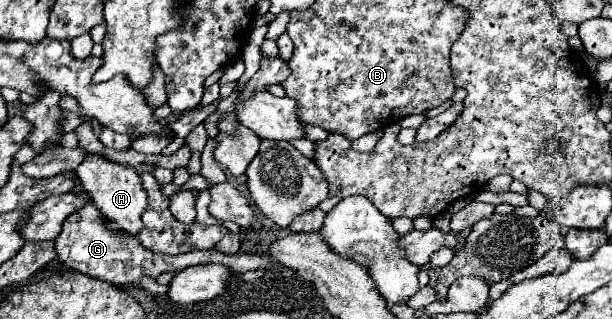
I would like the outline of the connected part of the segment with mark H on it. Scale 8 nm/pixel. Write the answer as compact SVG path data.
M88 155L76 169L76 175L82 183L82 187L88 191L96 207L104 213L106 219L114 221L118 227L126 229L132 235L138 235L142 229L142 213L148 207L146 201L146 191L140 183L140 175L136 173L134 167L124 167L116 165L112 161L106 161L100 155Z

